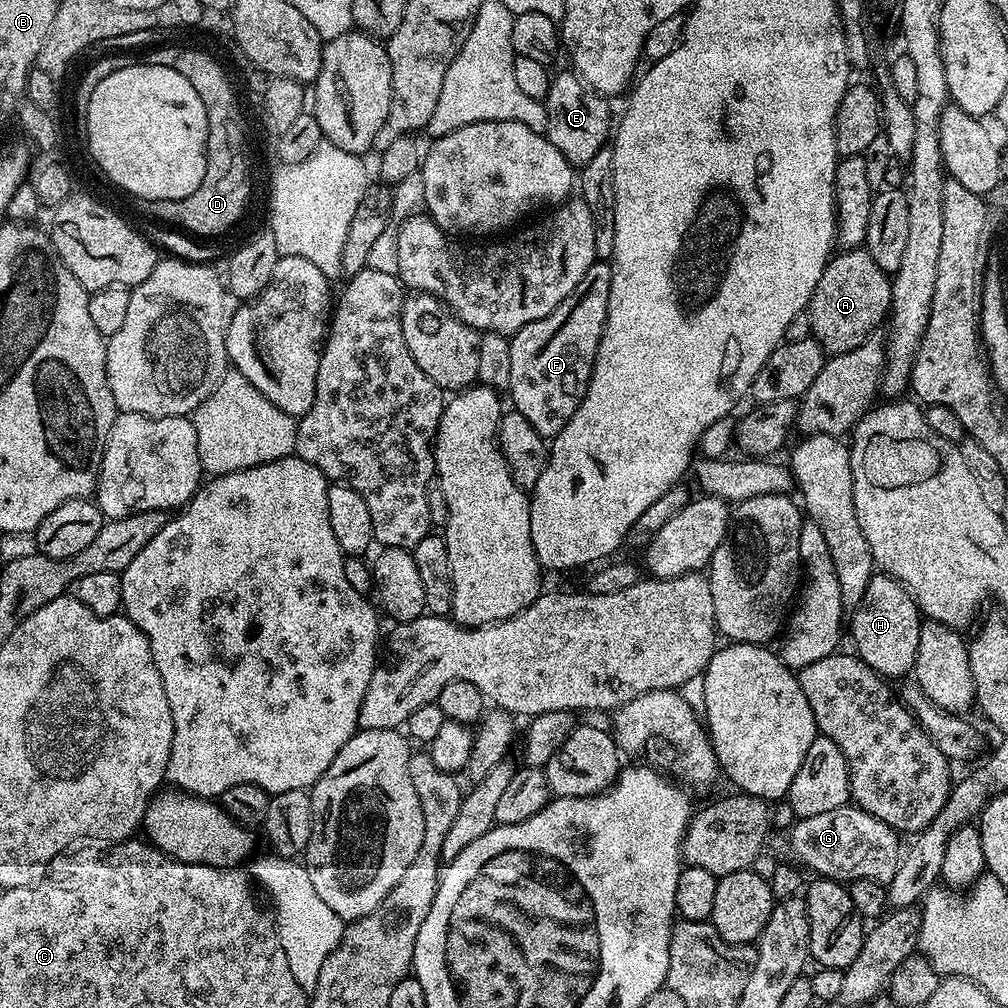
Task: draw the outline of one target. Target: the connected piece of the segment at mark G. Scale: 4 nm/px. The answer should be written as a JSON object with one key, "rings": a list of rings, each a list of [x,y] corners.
{"rings":[[[851,803],[844,804],[838,810],[830,810],[827,814],[797,819],[790,836],[792,848],[796,851],[795,859],[801,865],[806,864],[820,878],[837,882],[870,878],[887,886],[900,865],[902,843],[895,828]]]}

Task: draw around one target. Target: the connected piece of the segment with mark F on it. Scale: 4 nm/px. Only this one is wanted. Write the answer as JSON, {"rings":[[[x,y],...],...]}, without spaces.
{"rings":[[[597,262],[586,270],[582,282],[570,290],[570,294],[546,318],[538,318],[538,322],[530,322],[522,326],[511,337],[510,346],[510,386],[506,389],[507,395],[512,395],[511,407],[538,430],[538,434],[545,438],[556,436],[566,422],[578,410],[584,392],[594,370],[594,362],[598,354],[600,339],[606,327],[608,307],[610,306],[610,278],[612,265],[608,262]]]}

